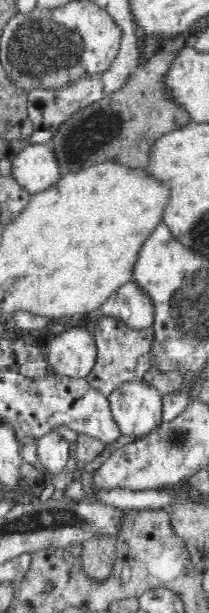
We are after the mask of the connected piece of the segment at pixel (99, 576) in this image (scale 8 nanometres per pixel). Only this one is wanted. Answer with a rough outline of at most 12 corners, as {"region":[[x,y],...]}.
{"region":[[116,541],[82,545],[82,567],[96,583],[115,570]]}

